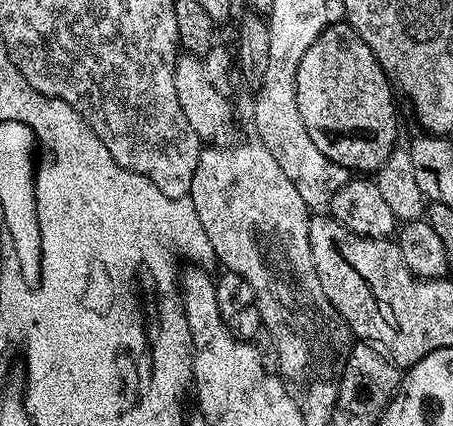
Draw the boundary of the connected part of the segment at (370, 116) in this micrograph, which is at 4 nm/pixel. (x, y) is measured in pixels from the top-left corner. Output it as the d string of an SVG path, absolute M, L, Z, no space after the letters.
M331 23L318 35L316 42L304 50L304 58L300 58L300 66L294 75L296 106L300 106L300 118L304 118L308 138L316 142L316 150L320 150L324 158L332 158L332 162L349 168L354 174L374 174L399 143L398 112L394 109L396 92L386 71L380 62L376 62L372 50L368 50L364 38L360 38L349 23L341 23Z

